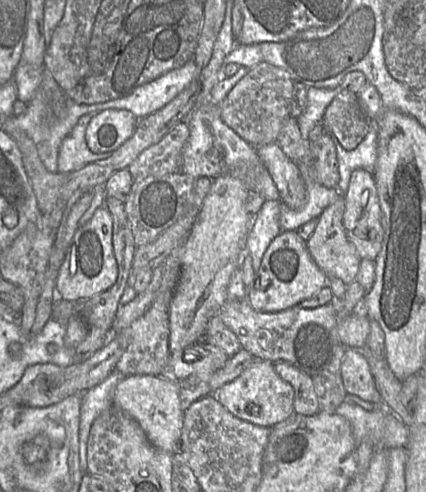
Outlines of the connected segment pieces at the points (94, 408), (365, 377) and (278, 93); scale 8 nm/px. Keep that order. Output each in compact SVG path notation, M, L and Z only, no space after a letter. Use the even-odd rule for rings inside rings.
M117 371L111 372L100 384L88 389L82 394L79 426L79 463L82 472L87 473L87 444L95 419L107 408L113 405L116 386L125 378Z
M346 348L341 364L345 390L376 405L382 403L370 366L361 350Z
M261 62L242 77L220 103L208 101L203 105L214 106L224 123L253 147L276 143L285 120L290 116L294 81L283 69Z

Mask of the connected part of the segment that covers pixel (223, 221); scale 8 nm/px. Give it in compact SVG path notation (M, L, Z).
M231 175L211 182L183 244L180 278L168 306L170 354L185 350L206 334L208 322L227 301L229 281L250 232L250 215L245 209L248 193L244 183Z

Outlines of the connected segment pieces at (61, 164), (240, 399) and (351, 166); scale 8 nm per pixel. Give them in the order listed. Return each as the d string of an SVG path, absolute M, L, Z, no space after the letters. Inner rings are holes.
M100 111L83 115L71 132L62 141L57 161L59 173L71 173L81 167L100 160L107 159L111 153L95 154L88 148L85 140L87 125Z
M255 359L236 379L211 394L235 417L262 427L273 427L294 415L294 389L275 371L274 363Z
M372 123L370 131L362 142L353 150L346 150L334 140L339 168L339 182L336 190L344 195L347 191L351 174L356 169L364 169L374 173L377 163L378 132Z

